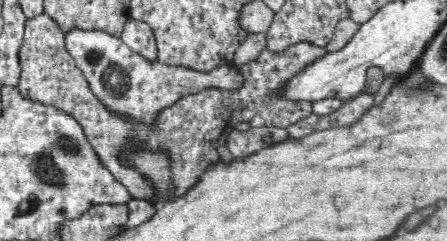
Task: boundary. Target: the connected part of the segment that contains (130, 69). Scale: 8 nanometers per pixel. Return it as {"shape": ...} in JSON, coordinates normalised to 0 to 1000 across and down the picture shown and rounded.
{"shape":[[[177,108],[154,116],[143,154],[145,183],[161,241],[168,249],[170,274],[183,295],[188,320],[197,336],[201,373],[237,427],[246,452],[268,461],[268,469],[289,469],[295,485],[327,502],[333,510],[347,473],[362,448],[383,440],[394,411],[407,407],[409,394],[427,390],[445,378],[456,361],[501,361],[506,369],[526,369],[537,344],[532,286],[517,274],[488,278],[463,303],[450,303],[409,274],[376,274],[351,249],[336,253],[320,232],[304,224],[282,178],[264,158],[262,145],[251,145],[237,124],[217,120],[183,120]]]}

